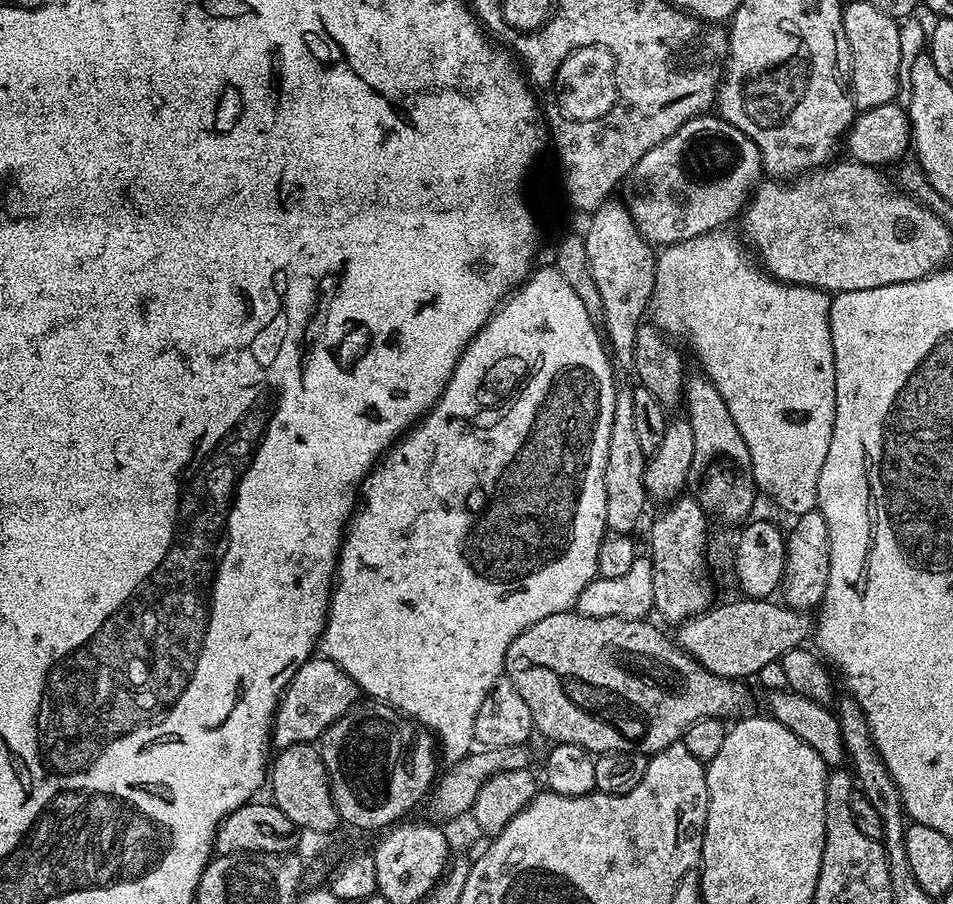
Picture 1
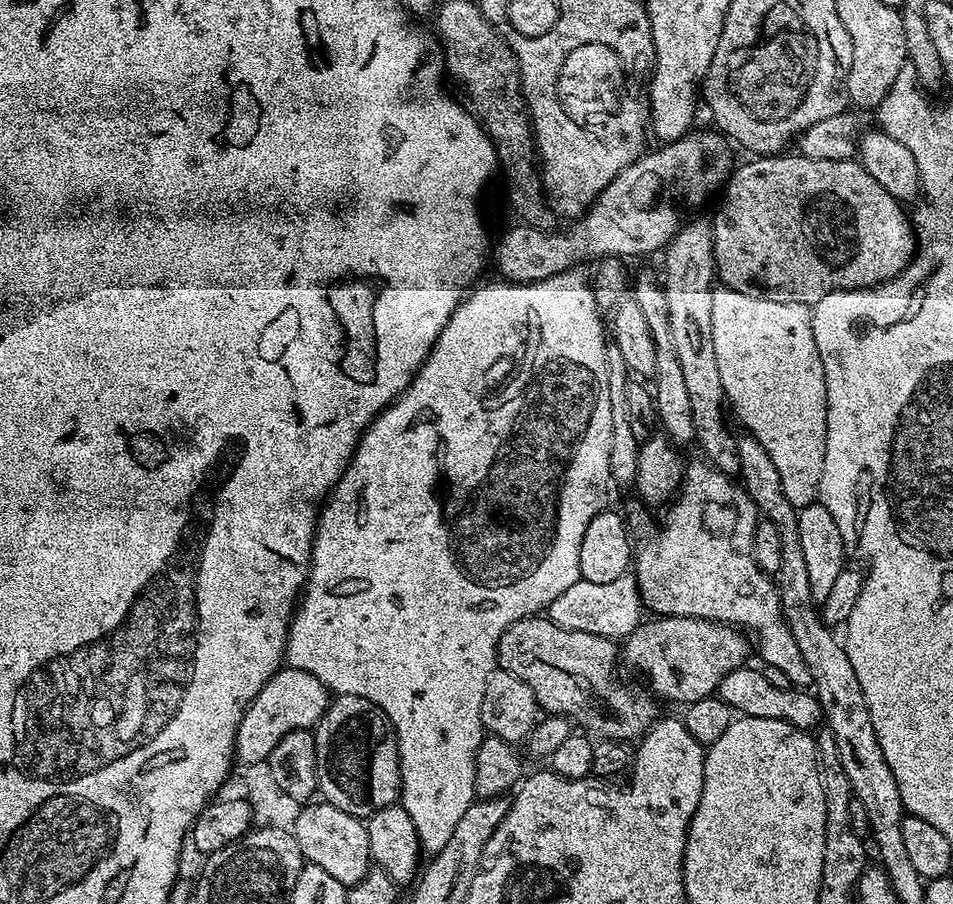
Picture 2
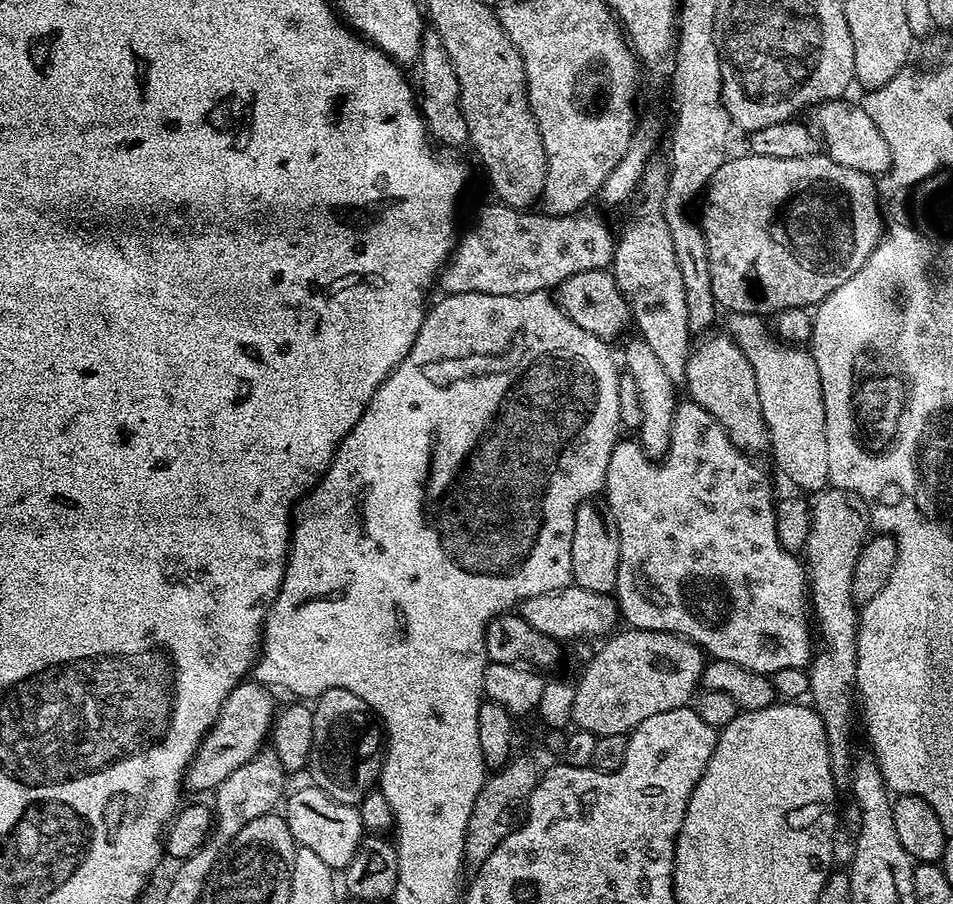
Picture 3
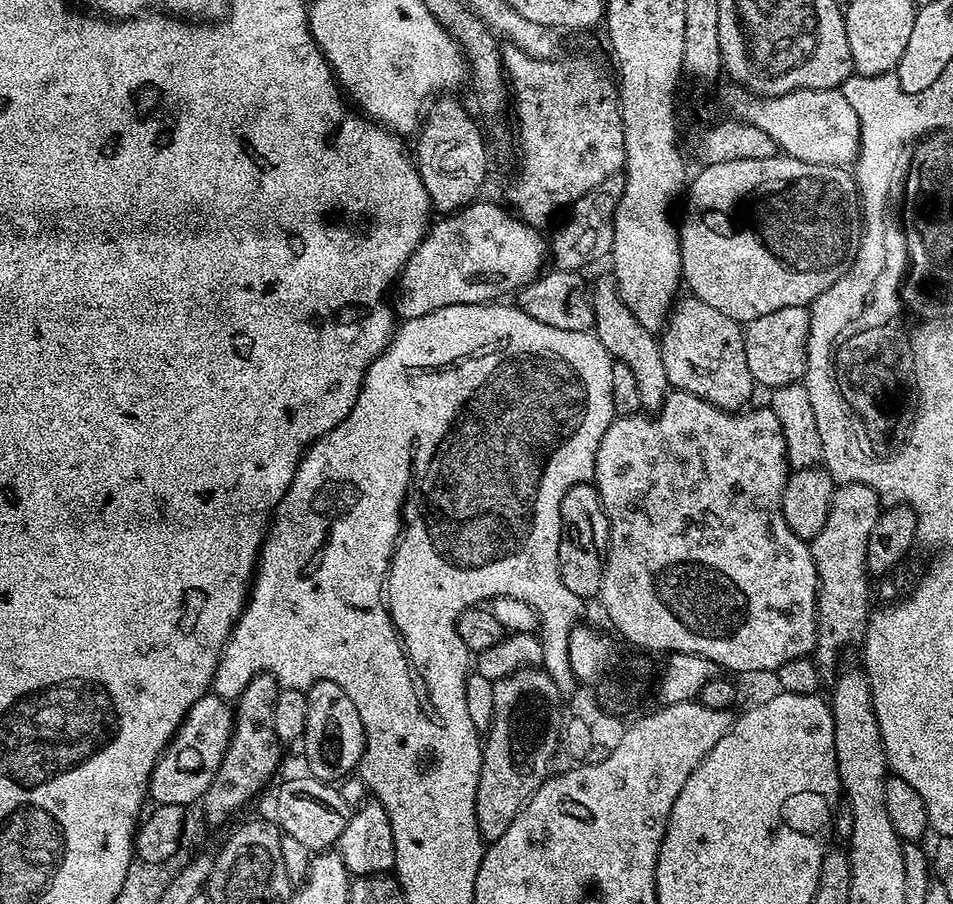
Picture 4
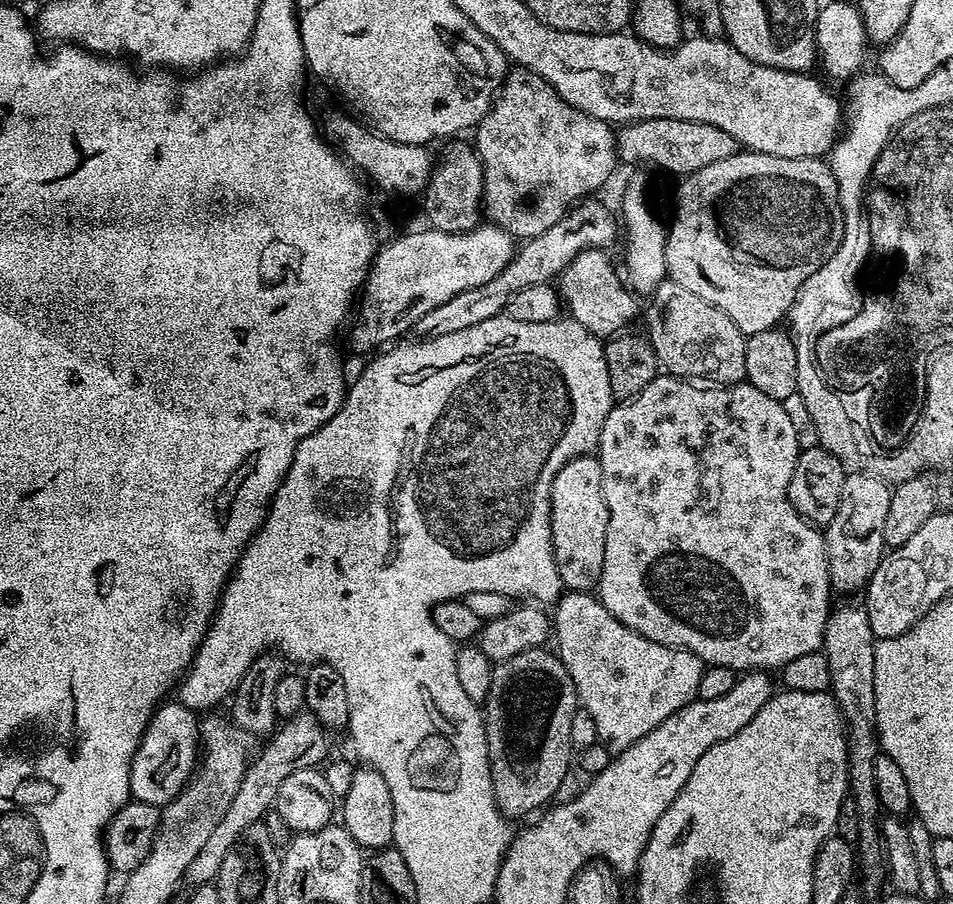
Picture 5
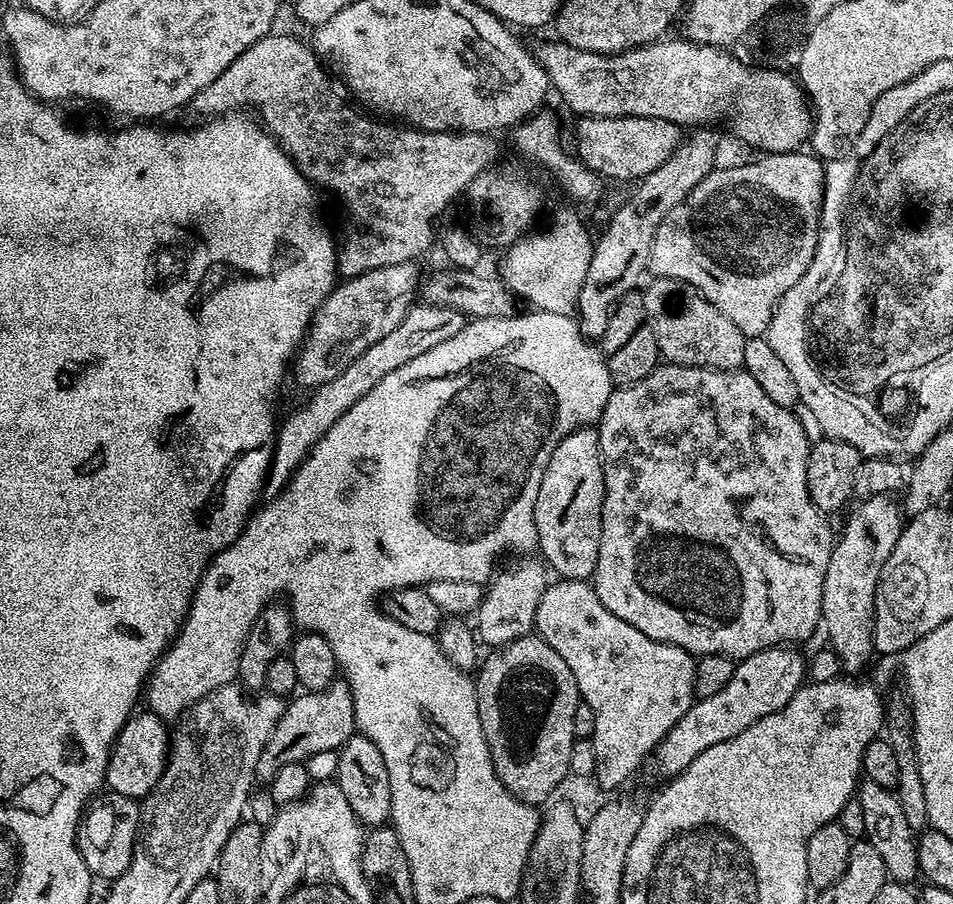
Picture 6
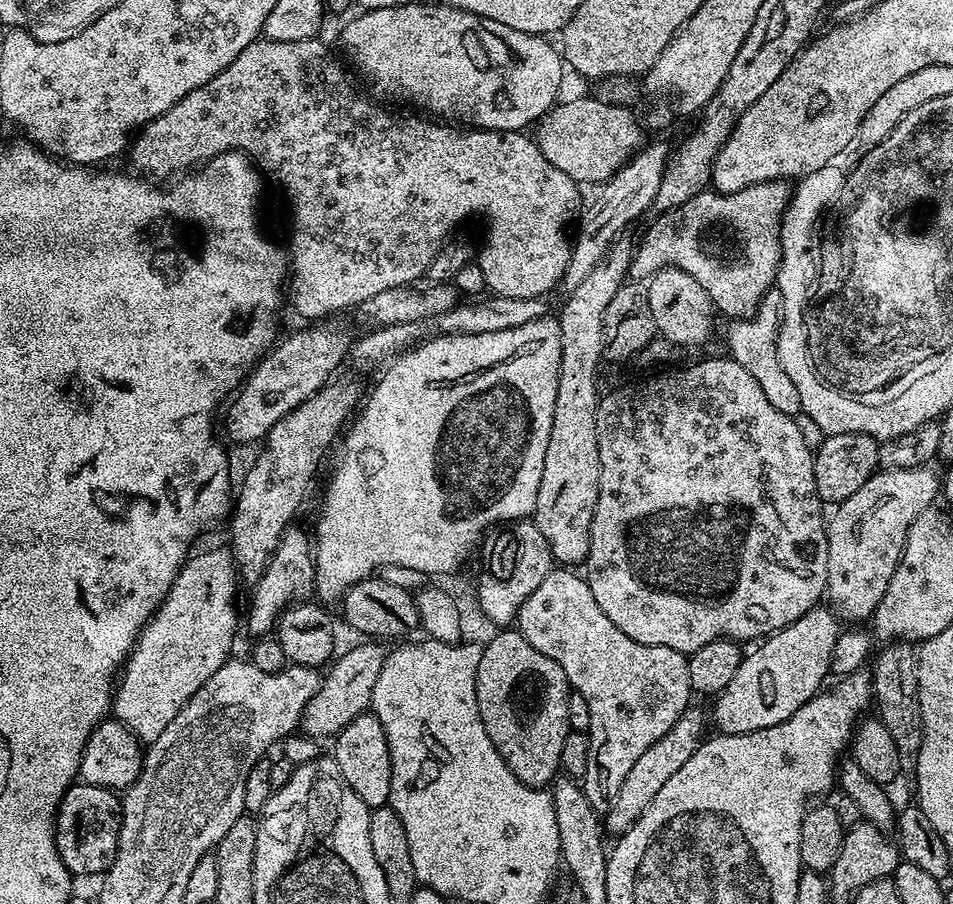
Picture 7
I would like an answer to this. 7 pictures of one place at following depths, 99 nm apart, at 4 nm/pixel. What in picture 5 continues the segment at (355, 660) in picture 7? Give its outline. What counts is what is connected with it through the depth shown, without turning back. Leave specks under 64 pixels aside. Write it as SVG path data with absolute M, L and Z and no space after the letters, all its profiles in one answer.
M305 710L299 716L289 716L277 727L276 731L267 739L264 749L251 757L248 769L244 772L242 786L238 786L238 794L222 814L222 822L214 826L202 850L198 852L198 858L190 862L190 866L184 875L189 885L210 884L220 872L222 862L226 862L226 854L240 841L241 834L250 826L261 823L268 811L274 808L278 798L278 790L282 790L282 782L294 774L294 770L303 768L315 768L323 765L329 759L328 736L323 724Z

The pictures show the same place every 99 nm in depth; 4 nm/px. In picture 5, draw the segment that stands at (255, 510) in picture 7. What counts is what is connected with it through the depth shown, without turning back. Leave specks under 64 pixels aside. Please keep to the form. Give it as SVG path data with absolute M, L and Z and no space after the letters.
M585 198L572 207L568 213L546 234L538 234L534 238L523 241L515 249L512 261L506 265L490 282L482 286L474 286L474 290L462 290L462 294L454 294L450 302L442 302L435 310L430 310L423 318L418 318L414 332L417 337L431 338L442 334L452 334L454 330L464 330L466 326L478 326L478 322L486 322L490 318L501 315L507 309L510 298L526 286L538 286L555 281L561 272L582 254L591 248L607 249L608 244L618 240L618 216L603 204L600 198Z

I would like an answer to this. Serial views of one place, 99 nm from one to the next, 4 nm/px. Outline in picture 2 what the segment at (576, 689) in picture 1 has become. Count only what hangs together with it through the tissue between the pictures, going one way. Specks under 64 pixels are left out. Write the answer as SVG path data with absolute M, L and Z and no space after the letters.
M544 614L527 616L514 622L502 634L496 647L499 667L510 674L522 674L530 660L538 660L570 676L580 690L580 708L600 722L618 722L618 728L614 728L616 734L630 734L630 742L636 742L657 719L656 704L642 689L632 684L623 684L616 677L616 654L618 658L615 639L583 633L582 630L564 629Z

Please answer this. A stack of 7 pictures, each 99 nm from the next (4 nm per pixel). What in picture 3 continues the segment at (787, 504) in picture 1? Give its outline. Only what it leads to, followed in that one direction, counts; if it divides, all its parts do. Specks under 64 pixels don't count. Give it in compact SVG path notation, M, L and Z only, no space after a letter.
M742 312L729 315L727 318L729 319L727 331L736 341L737 346L745 352L754 370L758 402L762 402L762 418L768 427L770 456L776 459L781 474L796 487L793 489L804 494L815 494L829 487L830 462L826 462L826 410L822 402L822 382L818 374L818 366L814 362L811 351L804 349L803 352L800 349L803 347L793 346L791 343L776 339L769 325L767 328L760 321L763 319L759 315Z

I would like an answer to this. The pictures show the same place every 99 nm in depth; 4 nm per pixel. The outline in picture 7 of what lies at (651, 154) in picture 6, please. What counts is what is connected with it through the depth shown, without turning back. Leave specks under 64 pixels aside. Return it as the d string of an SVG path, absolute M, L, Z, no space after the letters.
M592 96L563 100L540 117L534 139L538 150L546 154L546 162L558 166L577 185L603 184L644 147L646 137L631 107L614 104L607 98L595 100Z

